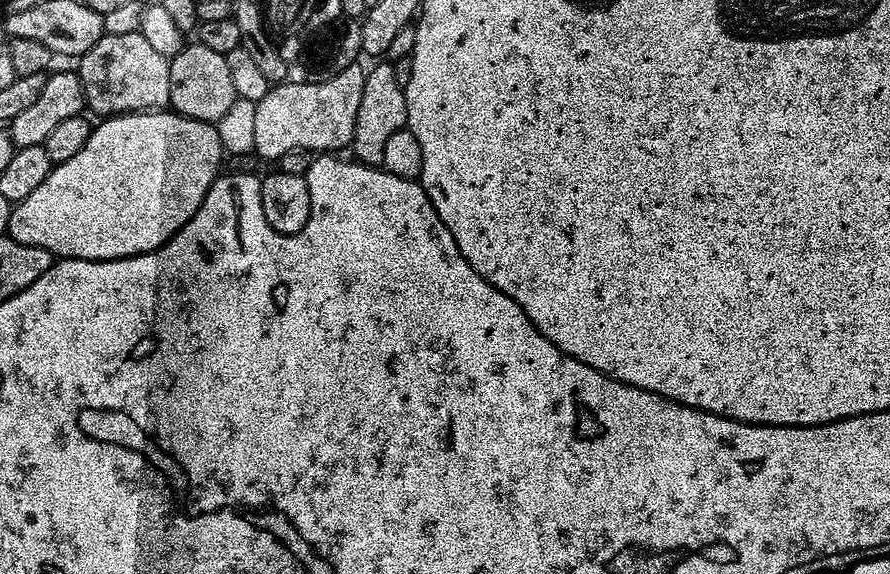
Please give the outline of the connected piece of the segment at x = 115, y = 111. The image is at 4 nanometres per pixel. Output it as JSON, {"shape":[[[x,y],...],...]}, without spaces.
{"shape":[[[139,32],[130,34],[105,34],[101,40],[94,42],[84,56],[79,57],[78,75],[84,87],[84,103],[89,113],[97,112],[97,117],[122,116],[125,112],[147,112],[160,110],[168,104],[170,98],[169,57],[157,54],[142,38]]]}

